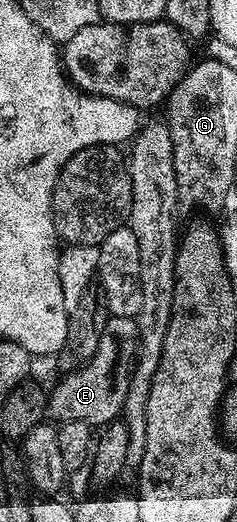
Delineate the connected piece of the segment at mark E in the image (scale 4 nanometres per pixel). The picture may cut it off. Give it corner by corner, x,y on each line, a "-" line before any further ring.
110,315
103,333
92,359
74,372
63,374
59,383
49,388
48,415
51,420
59,424
84,421
91,428
101,429
121,416
134,360
138,358
138,320

